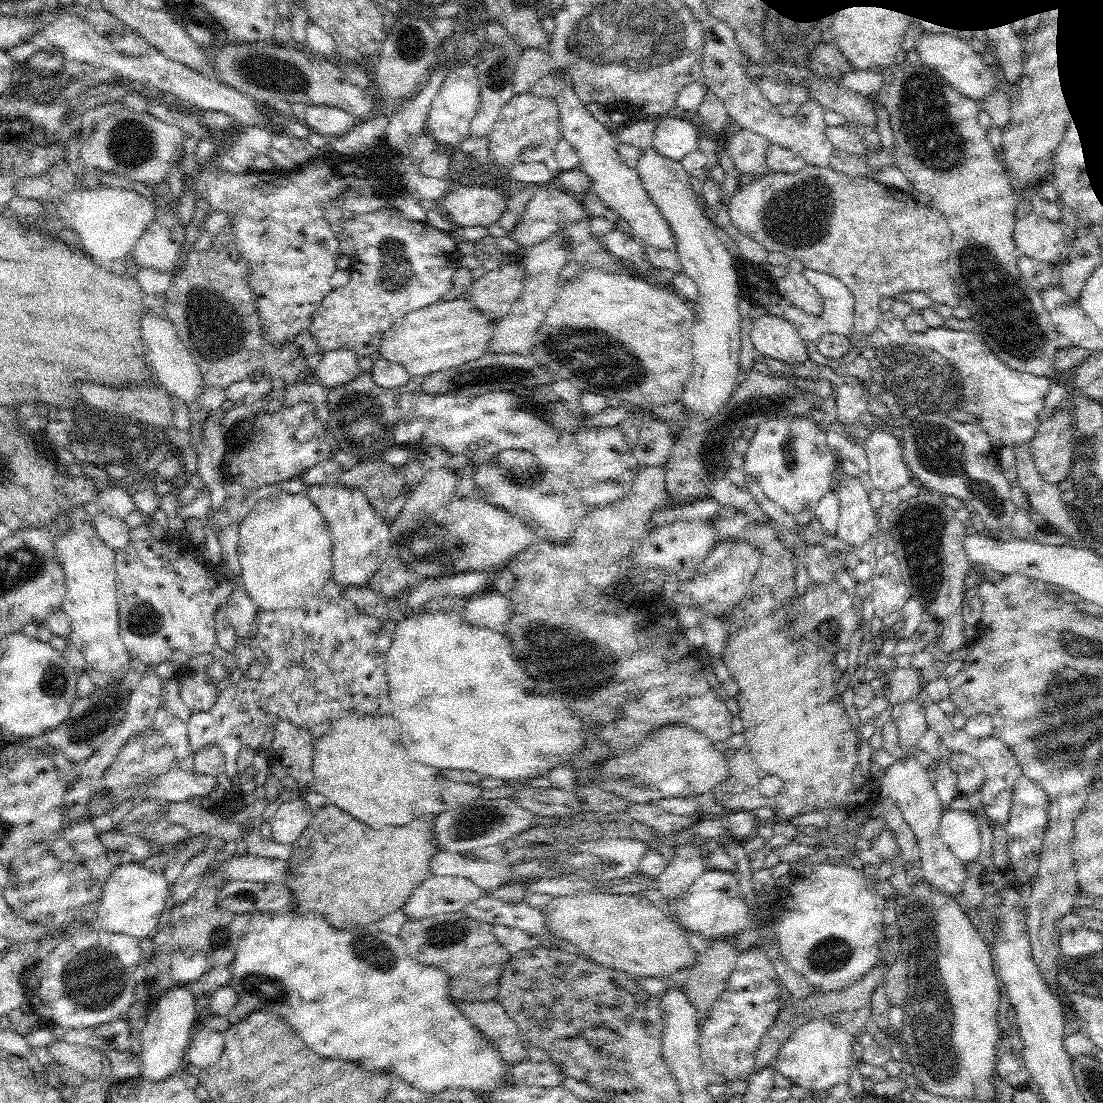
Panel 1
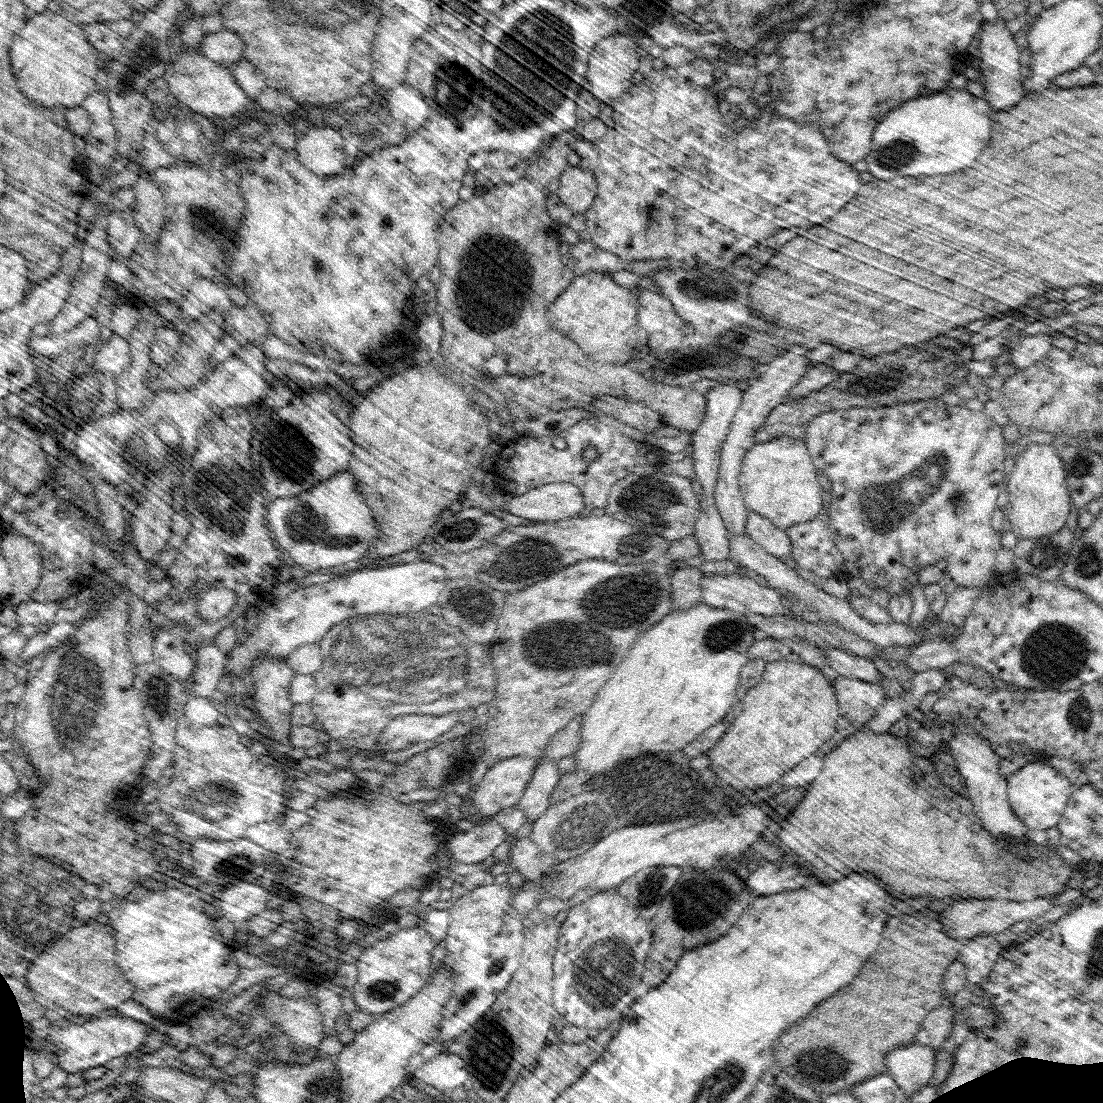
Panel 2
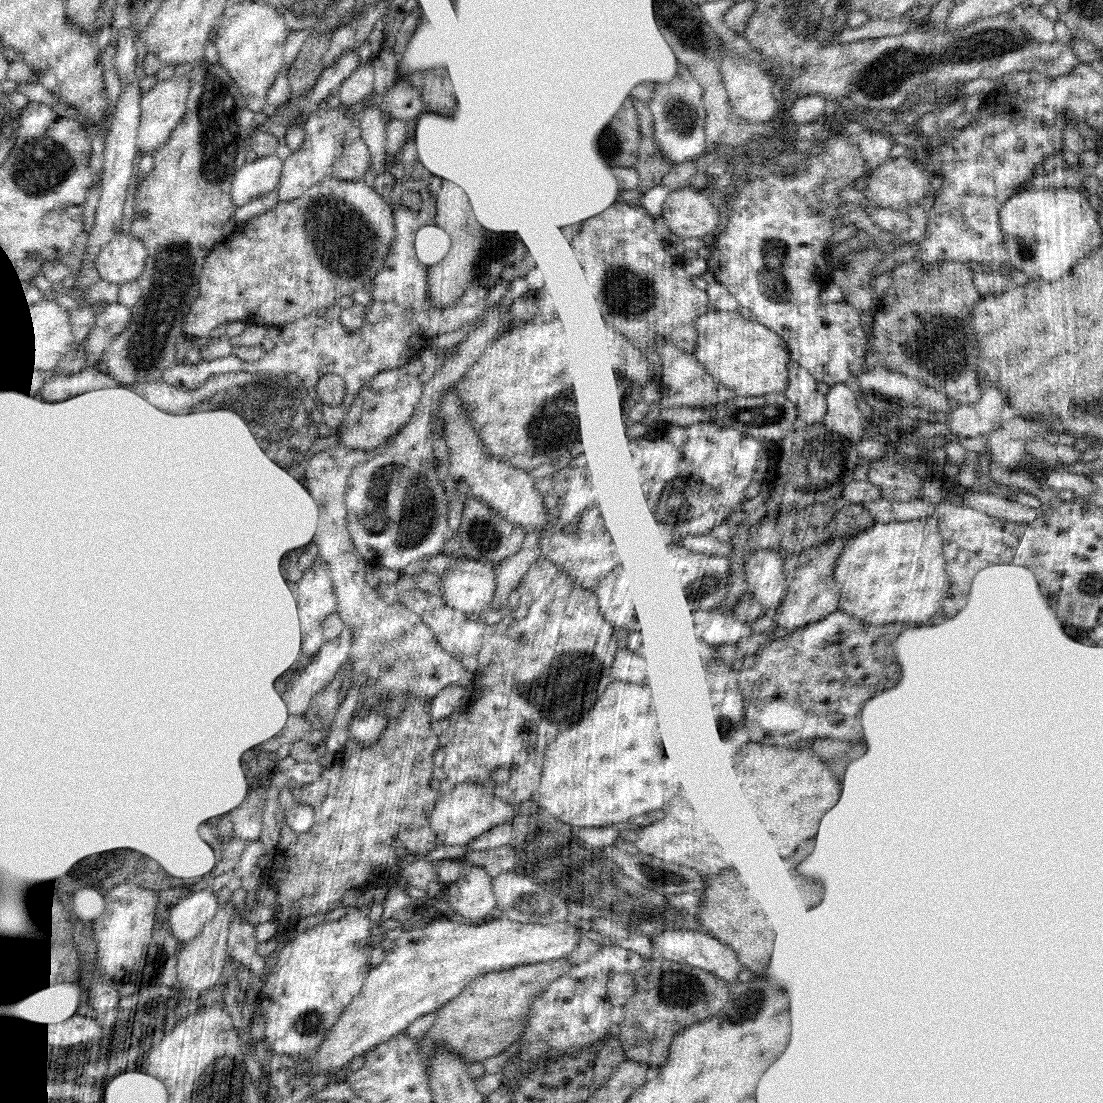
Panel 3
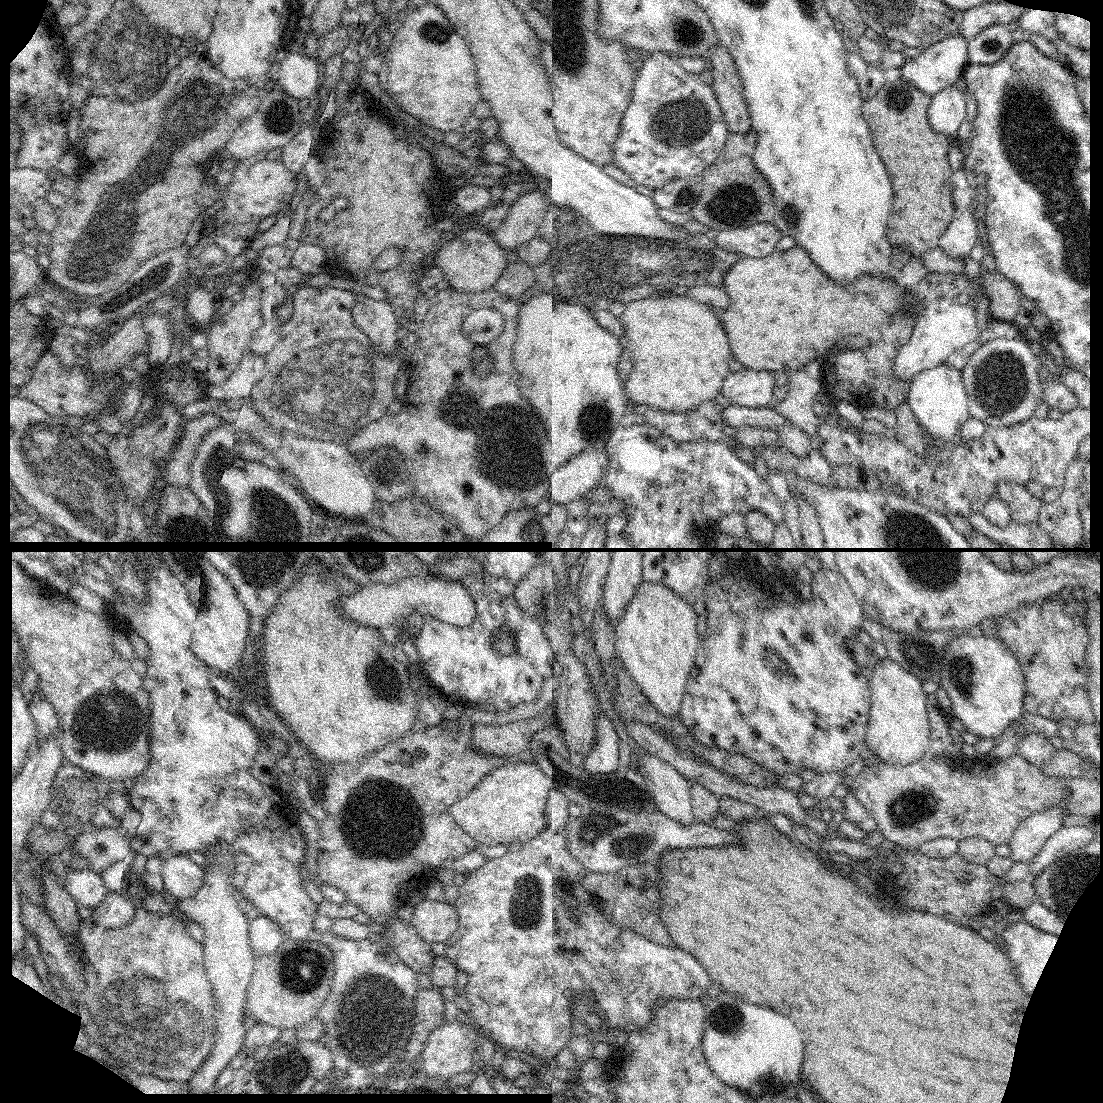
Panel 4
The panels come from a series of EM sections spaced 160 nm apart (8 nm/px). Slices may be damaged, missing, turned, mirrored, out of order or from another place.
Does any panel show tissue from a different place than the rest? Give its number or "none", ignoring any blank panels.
none

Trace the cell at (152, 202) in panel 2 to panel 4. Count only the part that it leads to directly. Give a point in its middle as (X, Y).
(22, 804)

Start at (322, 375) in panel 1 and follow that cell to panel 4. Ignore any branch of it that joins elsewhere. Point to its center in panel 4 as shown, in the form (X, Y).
(604, 757)

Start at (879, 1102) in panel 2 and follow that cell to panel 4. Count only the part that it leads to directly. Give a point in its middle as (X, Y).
(935, 67)

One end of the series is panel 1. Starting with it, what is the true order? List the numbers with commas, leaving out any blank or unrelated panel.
1, 3, 4, 2

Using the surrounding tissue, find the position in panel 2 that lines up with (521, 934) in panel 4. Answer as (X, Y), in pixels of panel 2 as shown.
(645, 188)

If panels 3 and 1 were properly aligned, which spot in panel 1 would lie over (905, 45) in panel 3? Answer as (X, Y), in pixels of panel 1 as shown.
(206, 41)

